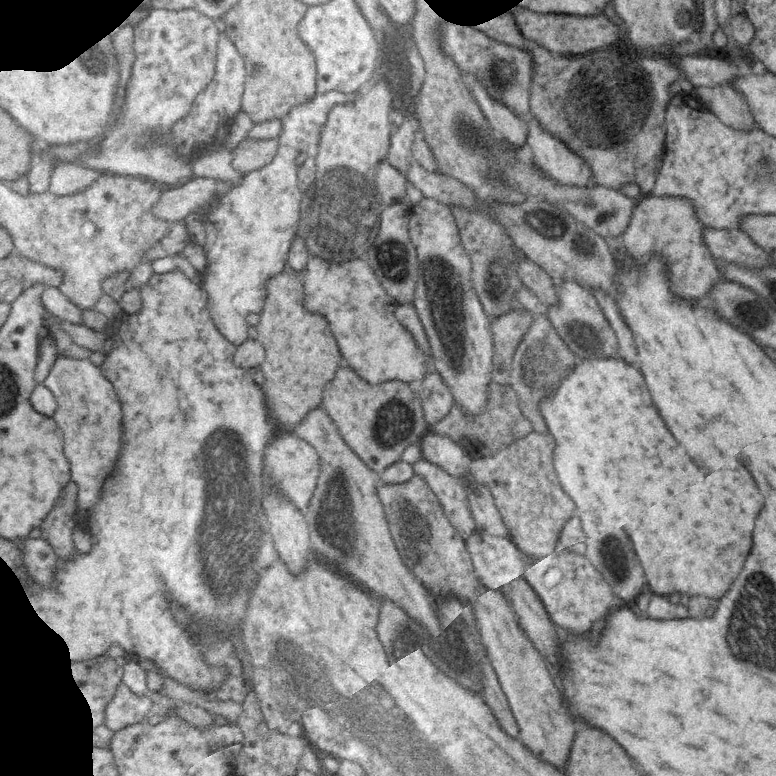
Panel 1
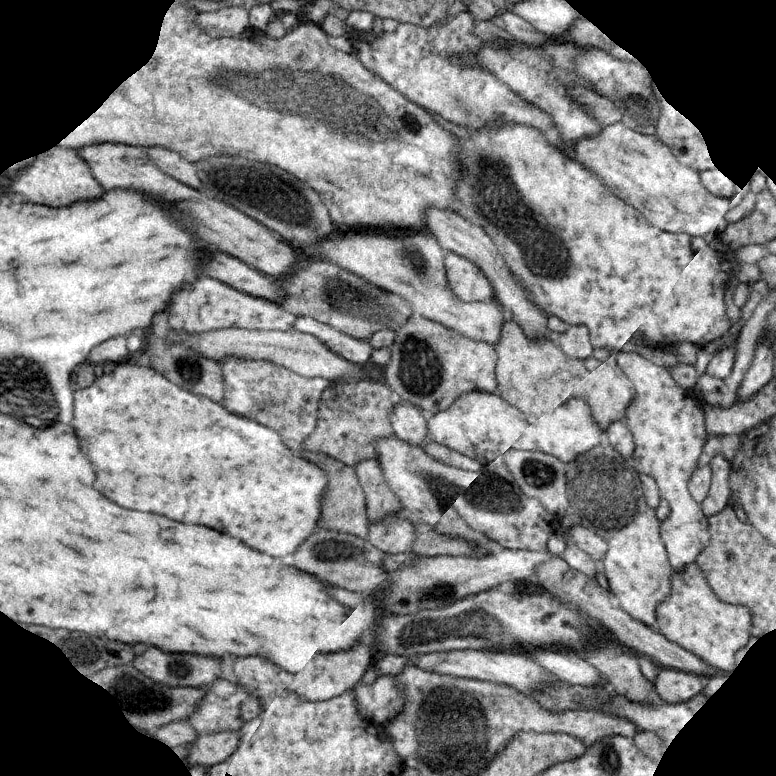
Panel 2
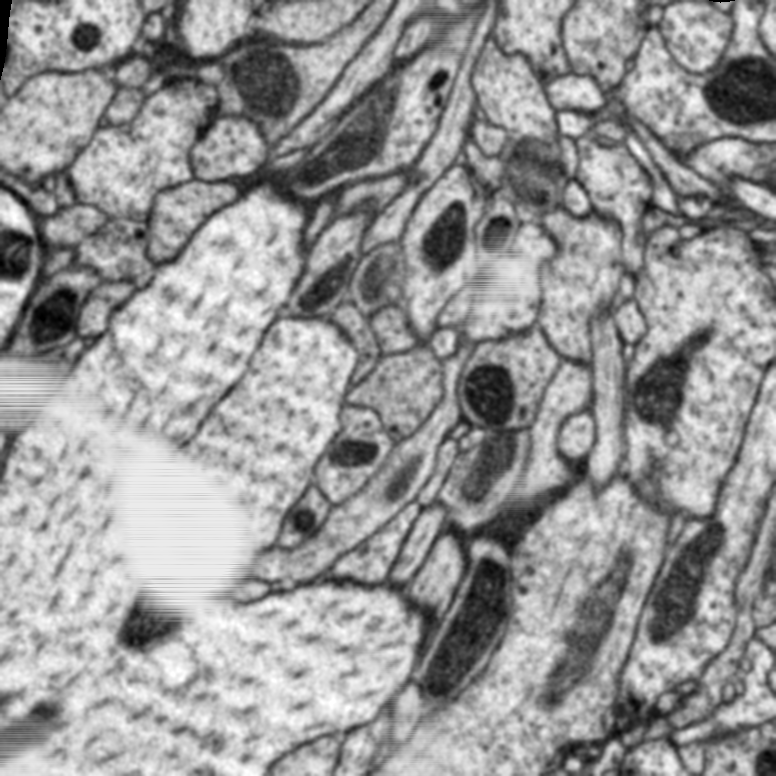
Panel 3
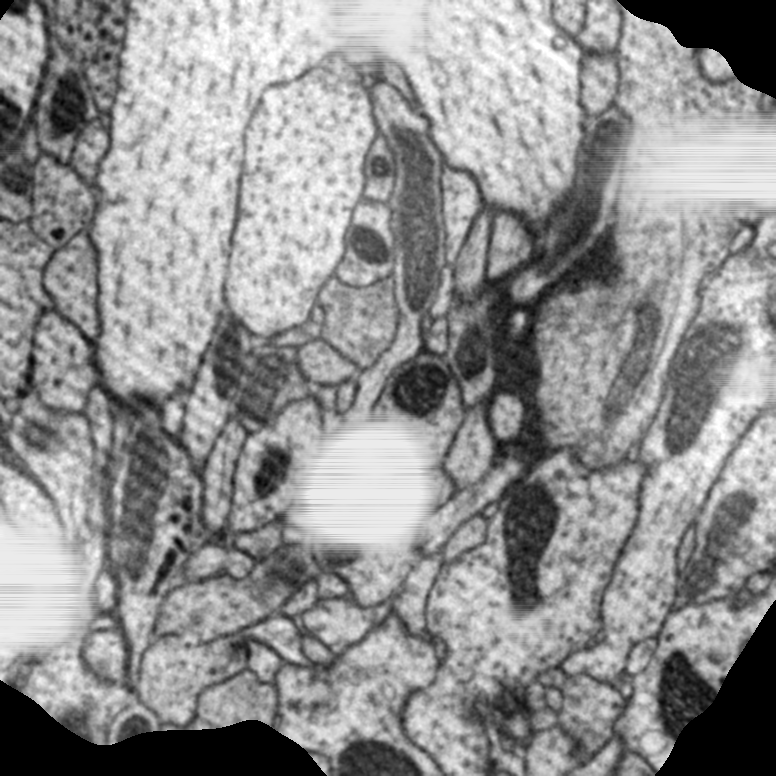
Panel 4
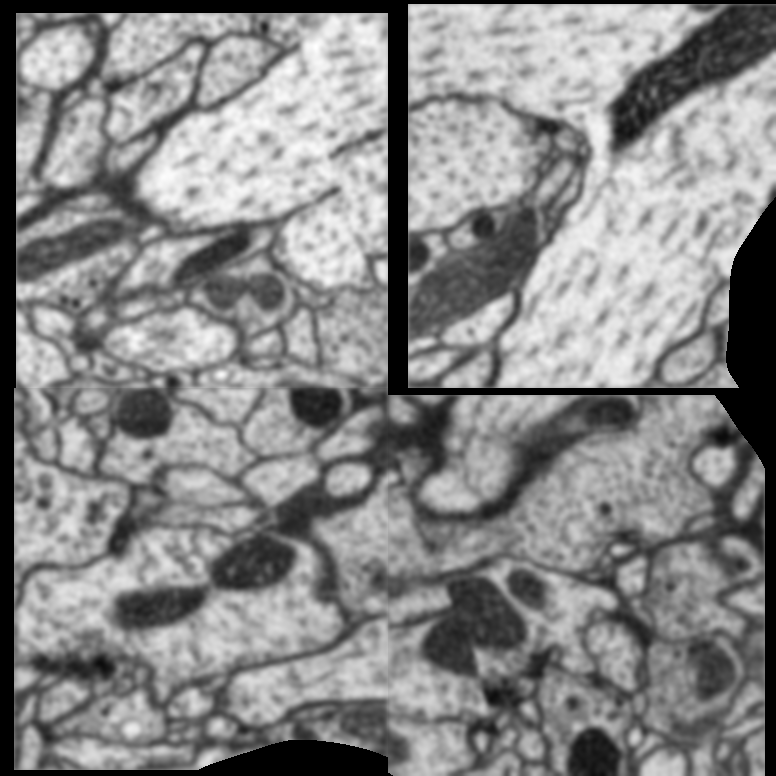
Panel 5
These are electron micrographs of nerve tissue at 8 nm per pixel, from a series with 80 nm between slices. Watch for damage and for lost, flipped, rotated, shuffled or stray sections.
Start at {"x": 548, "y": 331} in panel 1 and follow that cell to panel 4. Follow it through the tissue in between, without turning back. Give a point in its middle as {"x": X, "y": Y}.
{"x": 305, "y": 333}

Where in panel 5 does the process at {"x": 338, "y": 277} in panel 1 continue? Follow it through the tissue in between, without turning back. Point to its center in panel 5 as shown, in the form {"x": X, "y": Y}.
{"x": 227, "y": 398}

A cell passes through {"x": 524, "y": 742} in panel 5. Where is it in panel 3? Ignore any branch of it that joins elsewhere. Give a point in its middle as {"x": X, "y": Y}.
{"x": 758, "y": 704}

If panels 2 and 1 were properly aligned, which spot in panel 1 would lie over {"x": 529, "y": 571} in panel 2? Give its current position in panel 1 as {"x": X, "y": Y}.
{"x": 452, "y": 188}

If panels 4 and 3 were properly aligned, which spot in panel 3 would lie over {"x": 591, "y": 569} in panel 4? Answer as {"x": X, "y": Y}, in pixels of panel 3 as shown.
{"x": 741, "y": 389}

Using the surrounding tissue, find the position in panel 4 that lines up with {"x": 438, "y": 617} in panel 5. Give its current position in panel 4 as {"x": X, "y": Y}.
{"x": 667, "y": 377}

